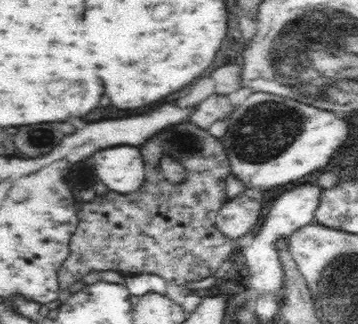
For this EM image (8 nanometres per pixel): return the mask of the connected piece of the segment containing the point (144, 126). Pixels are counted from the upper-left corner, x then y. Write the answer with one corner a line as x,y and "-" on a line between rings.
164,103
144,115
106,119
88,125
106,125
106,147
142,145
167,127
190,122
190,115
194,109
194,106
174,107
174,103

